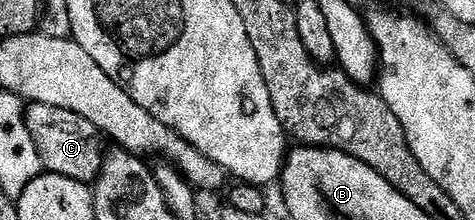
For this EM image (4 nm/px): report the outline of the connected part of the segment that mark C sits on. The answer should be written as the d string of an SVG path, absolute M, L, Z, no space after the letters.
M32 104L27 107L28 127L36 141L36 147L45 167L53 174L70 176L72 180L95 183L104 167L106 149L105 139L98 128L90 124L90 120L82 120L78 112L70 112L66 108L54 108Z

